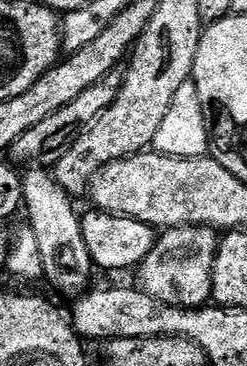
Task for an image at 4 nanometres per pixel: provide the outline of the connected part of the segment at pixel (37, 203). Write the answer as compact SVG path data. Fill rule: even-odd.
M29 167L24 170L21 182L23 183L23 195L25 203L24 212L29 212L27 228L35 235L35 240L39 242L39 259L41 260L41 272L44 280L49 280L49 285L57 293L62 293L68 299L76 299L90 288L89 276L95 273L95 266L91 255L87 251L87 243L83 239L83 227L79 213L73 210L70 194L58 184L56 176L45 167Z

